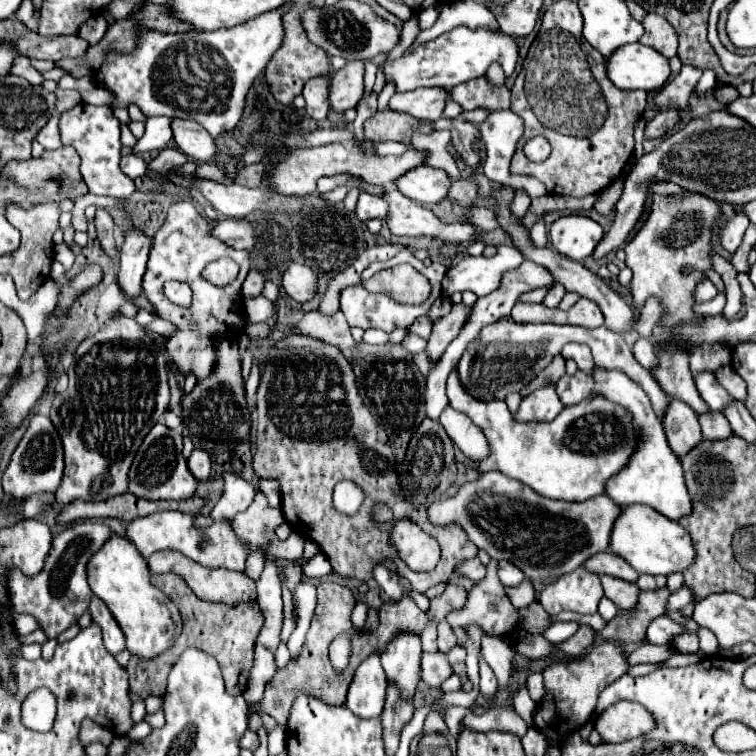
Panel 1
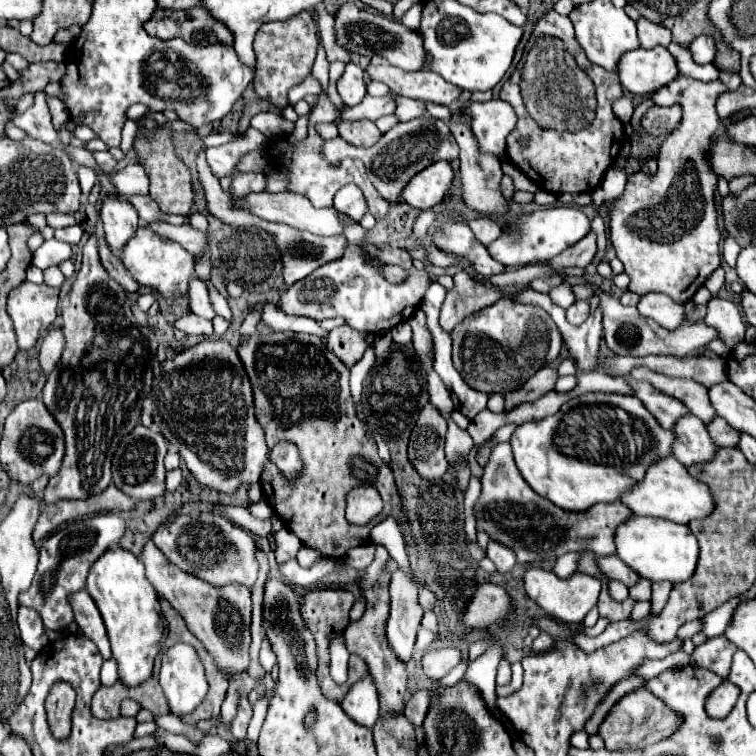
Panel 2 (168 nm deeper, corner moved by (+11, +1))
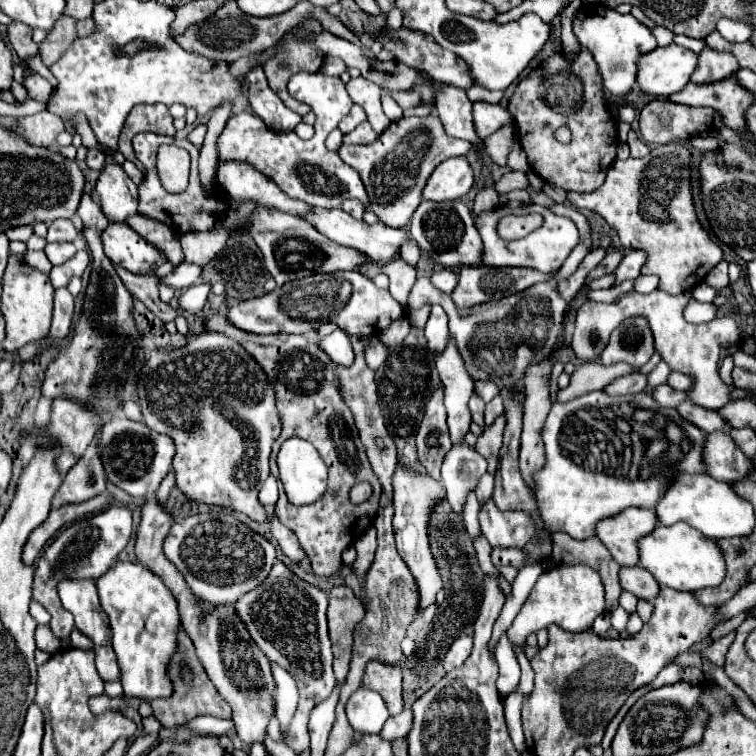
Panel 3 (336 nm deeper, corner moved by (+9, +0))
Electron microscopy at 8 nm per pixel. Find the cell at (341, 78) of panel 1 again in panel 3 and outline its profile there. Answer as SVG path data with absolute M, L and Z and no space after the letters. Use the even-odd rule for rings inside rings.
M356 77L356 79L350 79L346 83L346 91L350 95L350 99L364 107L366 115L368 115L368 121L370 125L374 127L374 131L380 135L388 125L390 125L390 119L384 115L382 107L380 107L380 87L376 83L372 83L370 79L364 79L364 77Z

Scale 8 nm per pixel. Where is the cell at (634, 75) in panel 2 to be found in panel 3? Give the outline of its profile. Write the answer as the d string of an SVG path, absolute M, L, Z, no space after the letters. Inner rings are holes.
M674 43L668 47L656 47L654 51L640 55L636 83L640 91L666 99L688 83L696 63L698 55L690 49Z

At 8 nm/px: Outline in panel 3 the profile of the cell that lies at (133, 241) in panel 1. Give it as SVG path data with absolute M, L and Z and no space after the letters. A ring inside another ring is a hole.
M106 165L94 189L98 193L100 207L110 221L126 223L130 215L138 213L138 187L120 165Z

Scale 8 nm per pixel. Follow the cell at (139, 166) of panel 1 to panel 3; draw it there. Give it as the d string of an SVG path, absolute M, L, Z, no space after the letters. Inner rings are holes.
M90 149L88 151L88 157L86 157L86 165L90 169L96 169L96 171L102 171L104 169L104 163L106 163L106 155L98 149Z

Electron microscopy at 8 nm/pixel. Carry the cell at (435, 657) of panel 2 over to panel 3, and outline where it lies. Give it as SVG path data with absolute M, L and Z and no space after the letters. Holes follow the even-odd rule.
M460 635L460 637L450 645L450 649L448 649L446 657L444 657L444 669L450 671L450 669L454 669L454 667L460 667L460 665L468 659L470 651L472 651L472 637Z

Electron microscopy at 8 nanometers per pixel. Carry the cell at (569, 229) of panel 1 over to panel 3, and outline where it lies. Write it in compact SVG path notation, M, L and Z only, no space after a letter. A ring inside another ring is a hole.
M528 205L528 207L520 207L520 209L496 207L494 211L488 211L488 213L482 213L480 217L476 217L474 223L482 235L482 241L484 241L484 265L496 265L496 267L512 265L512 267L534 267L538 271L552 271L552 269L560 269L562 263L566 261L566 257L578 245L578 229L576 229L574 221L568 217L562 217L562 215L554 215L552 211L548 211L542 205ZM506 213L512 213L512 215L540 213L544 217L544 225L520 241L506 241L496 231L498 221Z

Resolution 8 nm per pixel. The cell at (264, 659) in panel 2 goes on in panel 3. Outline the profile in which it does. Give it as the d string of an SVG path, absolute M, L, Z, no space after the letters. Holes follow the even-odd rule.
M272 663L272 677L276 683L276 715L280 721L280 729L286 731L292 715L294 715L294 707L298 705L298 689L296 683L292 679L292 675L288 675L288 671L276 663Z

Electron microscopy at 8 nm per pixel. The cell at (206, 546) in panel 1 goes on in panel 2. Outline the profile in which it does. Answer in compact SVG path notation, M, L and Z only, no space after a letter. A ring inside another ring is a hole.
M188 514L178 516L170 524L160 524L152 534L158 550L176 564L180 570L210 582L212 586L226 584L244 584L252 586L258 578L258 560L256 560L256 538L238 524L232 524L222 514ZM180 538L180 544L178 544Z

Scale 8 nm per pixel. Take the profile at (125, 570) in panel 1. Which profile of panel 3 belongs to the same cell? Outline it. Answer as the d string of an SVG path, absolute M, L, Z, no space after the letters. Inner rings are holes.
M116 561L110 567L110 571L106 571L106 575L102 575L96 581L96 587L98 587L102 611L108 615L108 621L110 621L112 647L118 657L120 683L124 687L124 695L136 697L136 699L158 699L158 697L170 695L172 687L166 677L166 665L170 655L176 651L176 631L178 631L180 619L178 619L176 601L168 591L168 587L152 571L148 571L140 563L130 563L130 561Z

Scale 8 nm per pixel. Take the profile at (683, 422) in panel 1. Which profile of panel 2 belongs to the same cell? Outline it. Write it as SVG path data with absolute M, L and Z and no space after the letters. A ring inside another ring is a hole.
M694 414L682 416L676 426L676 442L674 442L674 458L684 466L704 464L716 458L718 446L712 442L706 424Z

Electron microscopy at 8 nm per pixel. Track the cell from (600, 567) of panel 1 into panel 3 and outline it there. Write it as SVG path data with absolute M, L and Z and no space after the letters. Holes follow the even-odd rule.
M634 565L634 567L620 567L618 571L620 577L620 585L622 589L634 593L638 599L648 599L652 601L658 595L658 581L646 573L642 567Z

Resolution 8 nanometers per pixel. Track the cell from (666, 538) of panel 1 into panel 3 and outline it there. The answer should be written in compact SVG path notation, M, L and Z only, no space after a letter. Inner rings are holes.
M674 523L670 527L658 525L650 535L638 539L638 555L640 567L650 571L660 585L676 591L716 587L724 579L724 559L716 543L686 523Z

